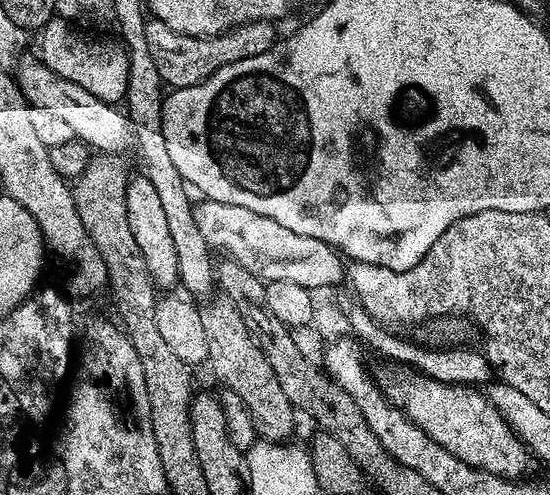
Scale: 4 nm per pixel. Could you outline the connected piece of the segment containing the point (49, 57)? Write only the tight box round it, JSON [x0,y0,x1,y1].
[41,16,129,104]

